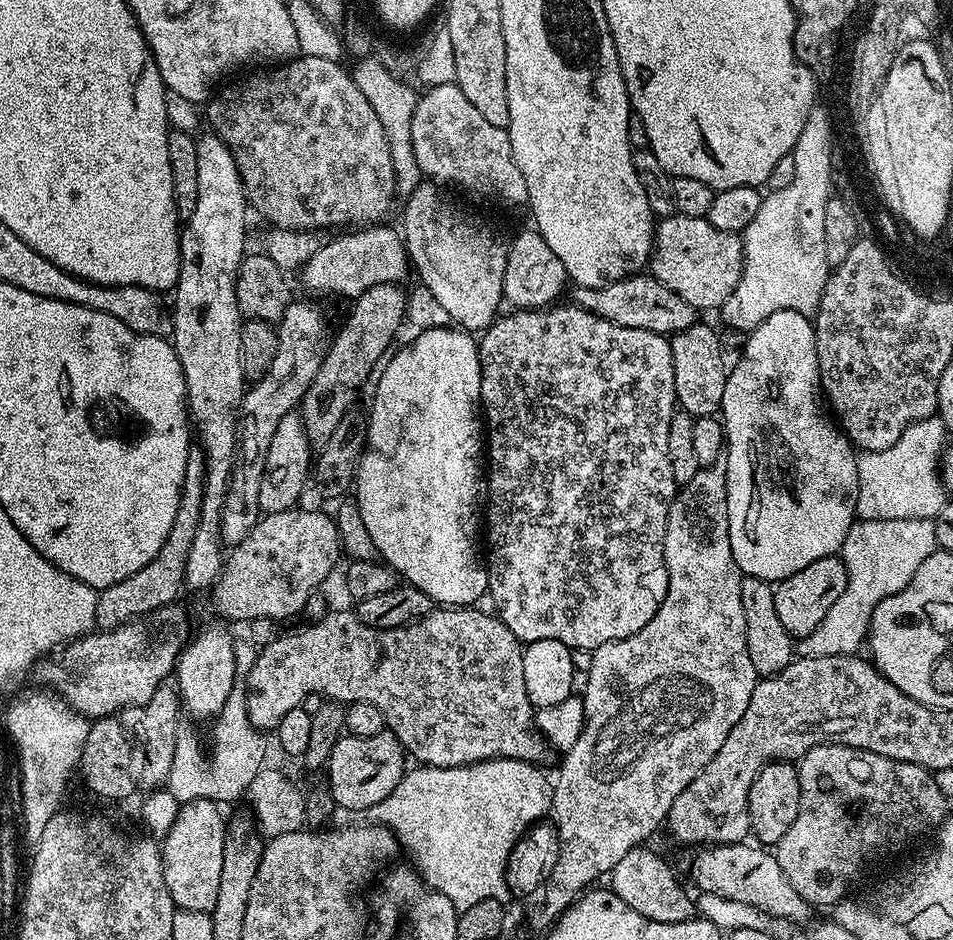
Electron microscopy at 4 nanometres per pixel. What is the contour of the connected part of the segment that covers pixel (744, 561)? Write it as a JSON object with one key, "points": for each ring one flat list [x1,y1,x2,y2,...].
{"points":[[778,310,747,333,745,340,748,341,744,344,744,353,741,354,740,361,736,365,731,365,726,390,722,394,722,402,720,403,728,466,726,470,726,494,728,495,728,521,730,522,730,550,734,554,734,562,738,562,744,576,779,582,790,578,790,574,798,574,798,570,806,570,806,566,810,566,810,562,818,562,818,558,826,558,839,553,846,534,857,519,858,452,852,441,838,427,837,421,826,411,826,400,820,387,816,329,813,321,805,313,794,310]]}

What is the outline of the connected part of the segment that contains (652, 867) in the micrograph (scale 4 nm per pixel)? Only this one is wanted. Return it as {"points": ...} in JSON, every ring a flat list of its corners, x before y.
{"points":[[641,846,630,850,630,854,626,854,626,858,618,862,618,866,614,866,614,870,610,873,611,892,622,898,622,902,626,902,630,910,638,910,638,914,642,914,642,918,647,920,673,924,693,919,693,897,692,900,688,897,688,892,680,885,675,870,654,849,648,847,652,846]]}

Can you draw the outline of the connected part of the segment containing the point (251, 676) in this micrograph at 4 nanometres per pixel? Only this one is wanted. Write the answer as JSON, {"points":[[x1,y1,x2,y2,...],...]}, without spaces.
{"points":[[436,606,431,612,427,612,421,620,413,620,411,624,404,624,401,628,387,628,378,630,366,626,356,616,355,611,336,612,330,610,321,620,309,623,309,628,300,628,297,632,277,634,269,643,263,645,256,653,254,666,246,673,248,688,244,692,246,706,248,707,248,717,255,728,261,730,275,730,278,722,282,722,282,717,289,710,300,707,302,698,306,694,318,694,332,702,343,702,345,705,353,704,361,700,371,702,382,710,387,727,400,740,405,753,412,756,413,761,429,768,461,768,467,764,477,764,483,760,524,760,528,764,537,766,543,765,543,760,550,753,550,745,536,727,536,713,532,703,528,700,528,695,524,692,524,671,522,670,522,658,524,648,522,642,502,623,500,617,491,611,479,612,476,606]]}

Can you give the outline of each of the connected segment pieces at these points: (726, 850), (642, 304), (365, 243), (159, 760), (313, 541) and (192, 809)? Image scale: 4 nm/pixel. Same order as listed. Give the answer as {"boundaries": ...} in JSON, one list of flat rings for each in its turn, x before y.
{"boundaries":[[[741,842,704,846,697,852,700,853,692,860,692,880,700,892,713,892,734,902,744,902,776,920,804,922,809,919,810,905,794,890,790,878,782,874,782,866,778,866,775,855,767,847]],[[637,274,627,276,621,280,614,280,604,288,575,289,574,303,578,308,585,308,596,316,606,318,611,324,630,326,638,330,650,330,654,334,671,337,677,332,686,330,690,325,697,323,697,309,686,302,686,298,678,298,670,286,658,282,651,274]],[[388,224,371,225,351,232,346,232,332,241,330,239,323,243,323,246,306,261,300,268,303,282,316,292,336,293,346,297,346,300,353,300,361,296,370,286,382,284,401,283,403,277,410,272,410,261,407,256,407,249,404,246,401,233,390,227]],[[168,682,154,690,154,694,150,694,150,698,144,704,134,704,123,709,124,731,128,733,139,759,140,756,144,759,138,764,138,784,141,789,156,790,167,781,170,766,174,762,174,746,178,742,178,734,182,727,180,716,182,717,182,705,179,695,175,687]],[[304,507,261,515,254,530,227,553,216,583,210,589,212,604,225,616,225,621,270,618,283,622,287,616,299,617,310,597,317,595,319,588,316,587,342,560,335,519,329,513,327,516]],[[191,800,188,804,181,804,180,812,174,818,170,830,162,837,162,866,164,867,164,877,166,878,166,890,170,890,170,898,176,903,177,909,186,912,207,912,211,913,214,902,218,902,218,885,222,883,222,850,224,849,224,830,226,827,226,816,220,812,215,800]]]}

